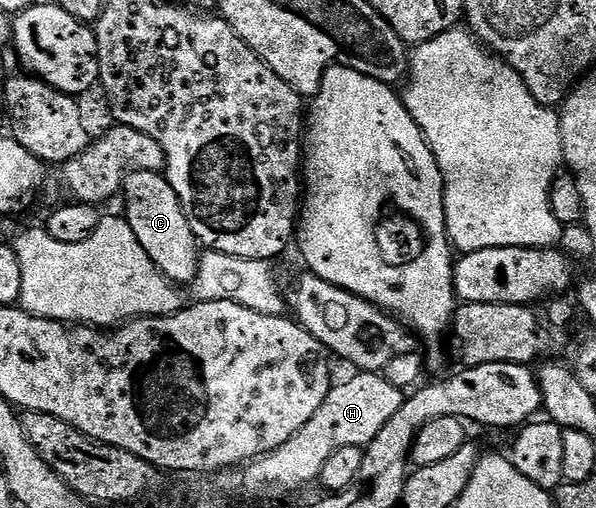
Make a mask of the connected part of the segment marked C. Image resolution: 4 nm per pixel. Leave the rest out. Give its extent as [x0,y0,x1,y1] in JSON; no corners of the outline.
[121,171,200,285]

